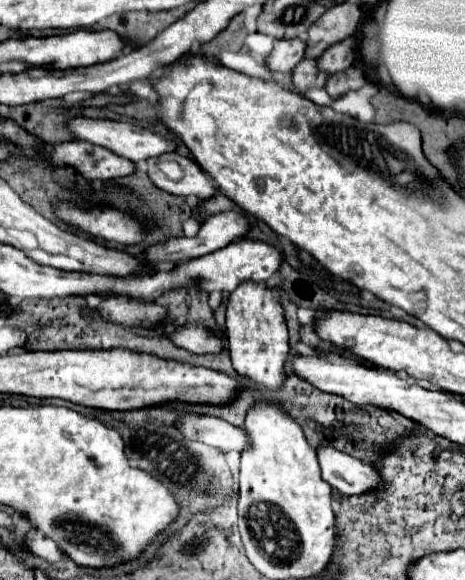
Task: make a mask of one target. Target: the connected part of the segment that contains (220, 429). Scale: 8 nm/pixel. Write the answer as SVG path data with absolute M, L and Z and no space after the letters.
M188 415L182 421L176 423L180 431L192 439L206 443L210 447L226 449L226 451L238 451L242 453L244 447L248 447L248 435L244 435L242 429L208 415Z

